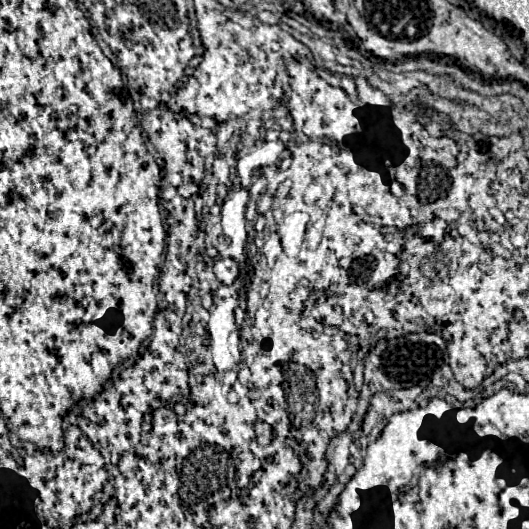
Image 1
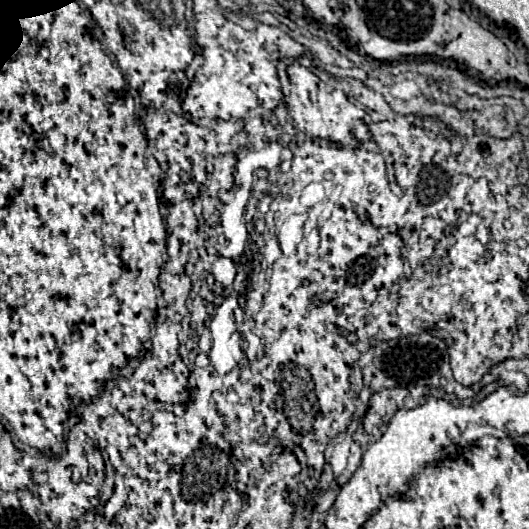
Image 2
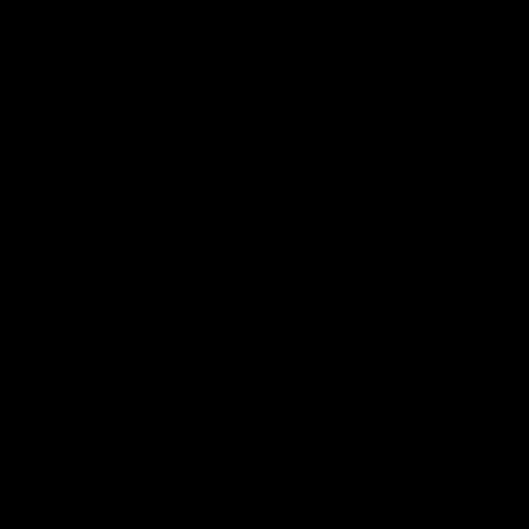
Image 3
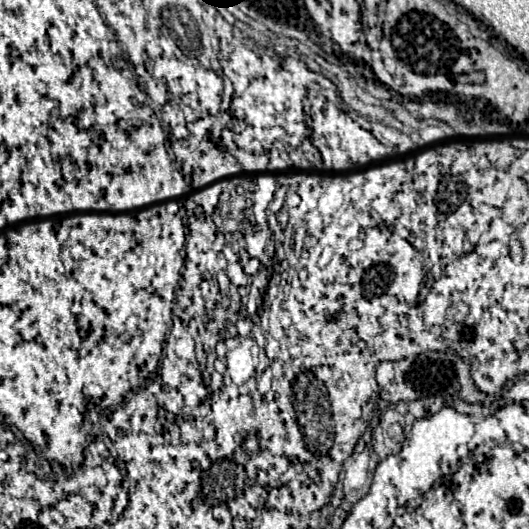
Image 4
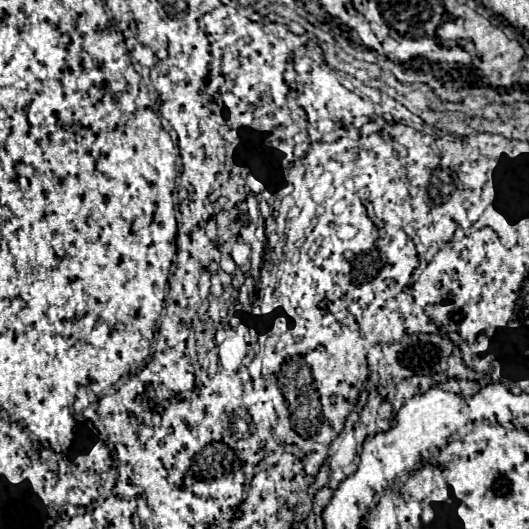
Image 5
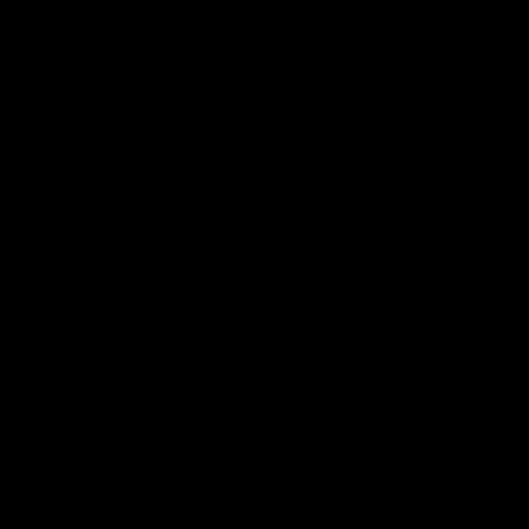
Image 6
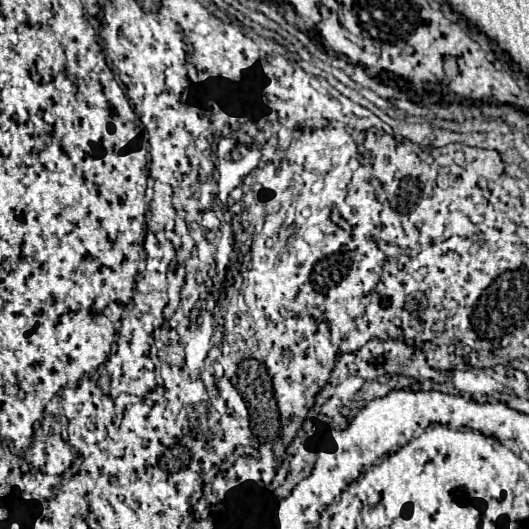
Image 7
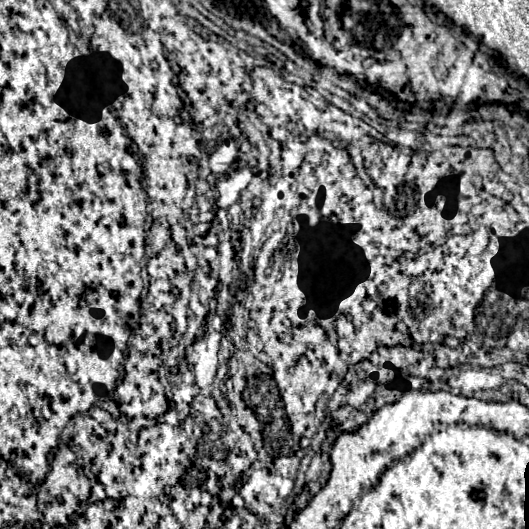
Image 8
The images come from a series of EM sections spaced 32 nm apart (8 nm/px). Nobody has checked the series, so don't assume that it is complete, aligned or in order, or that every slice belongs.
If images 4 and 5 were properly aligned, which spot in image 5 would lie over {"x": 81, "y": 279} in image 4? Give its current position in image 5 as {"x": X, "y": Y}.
{"x": 72, "y": 265}

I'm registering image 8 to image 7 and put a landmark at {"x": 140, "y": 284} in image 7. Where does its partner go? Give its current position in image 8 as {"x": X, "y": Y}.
{"x": 144, "y": 306}

